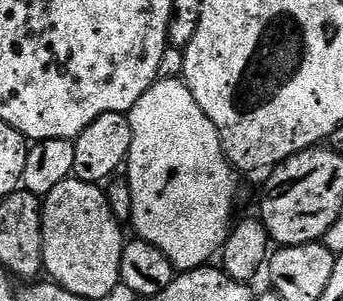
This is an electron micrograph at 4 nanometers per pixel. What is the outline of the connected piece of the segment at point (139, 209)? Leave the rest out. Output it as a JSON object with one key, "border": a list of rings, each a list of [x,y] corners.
{"border":[[[161,78],[142,96],[142,100],[138,100],[138,104],[134,104],[134,108],[127,113],[130,120],[130,128],[132,129],[132,143],[130,144],[130,152],[126,163],[126,181],[130,192],[132,193],[132,220],[131,225],[136,226],[136,230],[143,241],[154,244],[164,255],[172,262],[173,267],[177,271],[197,270],[200,266],[211,263],[212,257],[217,257],[218,251],[223,247],[224,239],[227,238],[232,218],[232,201],[236,198],[236,178],[234,168],[228,163],[228,157],[224,155],[224,145],[220,143],[218,132],[214,128],[214,124],[206,116],[206,112],[202,112],[202,108],[198,108],[198,104],[194,100],[194,96],[190,92],[190,88],[180,78]]]}

